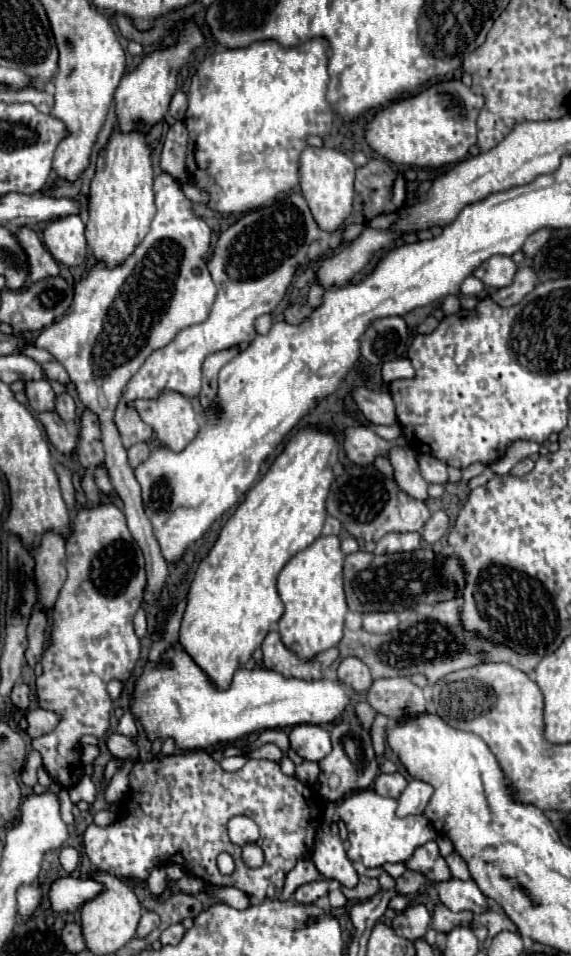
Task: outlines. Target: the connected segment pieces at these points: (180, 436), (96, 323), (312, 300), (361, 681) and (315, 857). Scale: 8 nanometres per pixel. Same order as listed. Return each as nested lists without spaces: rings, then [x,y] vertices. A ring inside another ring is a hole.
[[[163,392],[157,400],[133,400],[131,406],[155,430],[159,442],[173,452],[181,452],[199,432],[191,402],[177,392]]]
[[[161,172],[155,178],[155,206],[157,214],[151,222],[151,230],[135,252],[113,268],[103,260],[97,260],[87,278],[75,284],[73,310],[59,322],[43,328],[33,342],[37,348],[55,356],[55,360],[67,370],[71,382],[77,386],[81,402],[101,420],[105,468],[111,484],[125,504],[129,530],[145,556],[147,602],[157,600],[167,578],[167,562],[161,554],[151,520],[143,510],[141,486],[127,462],[127,450],[123,448],[121,436],[111,420],[125,384],[147,360],[147,356],[167,346],[183,328],[203,322],[203,318],[207,318],[207,310],[211,310],[211,302],[215,300],[215,284],[205,266],[205,254],[211,244],[211,228],[193,212],[191,200],[183,194],[179,182],[167,172]]]
[[[313,282],[313,284],[311,284],[311,288],[309,288],[309,300],[307,300],[311,308],[317,308],[317,306],[321,304],[323,292],[325,292],[325,290],[323,290],[323,286],[319,286],[317,282]]]
[[[345,658],[345,660],[341,660],[341,664],[337,668],[337,676],[339,676],[341,684],[353,688],[357,694],[369,692],[371,684],[373,684],[369,668],[359,658]]]
[[[321,826],[317,830],[313,848],[315,848],[315,852],[311,854],[311,860],[321,876],[325,876],[329,880],[337,880],[345,888],[357,886],[359,876],[345,854],[345,846],[343,846],[341,838],[331,834],[329,826]]]

